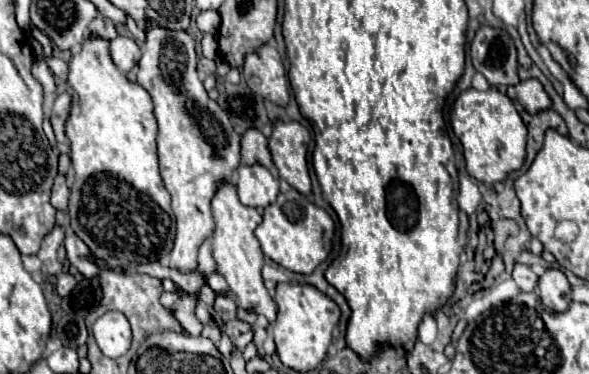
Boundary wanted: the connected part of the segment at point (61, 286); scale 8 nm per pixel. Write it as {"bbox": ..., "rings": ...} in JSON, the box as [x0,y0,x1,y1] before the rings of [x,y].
{"bbox":[55,274,75,296],"rings":[[[59,274],[57,276],[57,284],[55,284],[55,290],[59,296],[67,296],[73,288],[75,288],[75,278],[71,274]]]}

